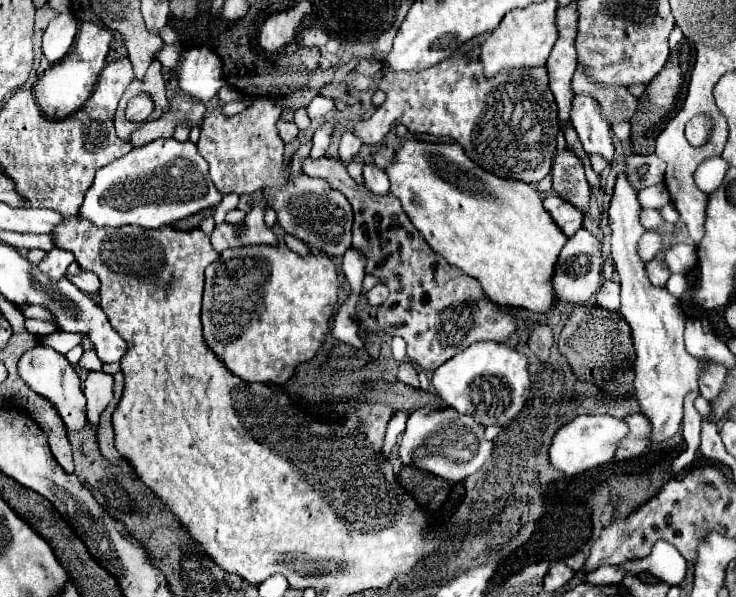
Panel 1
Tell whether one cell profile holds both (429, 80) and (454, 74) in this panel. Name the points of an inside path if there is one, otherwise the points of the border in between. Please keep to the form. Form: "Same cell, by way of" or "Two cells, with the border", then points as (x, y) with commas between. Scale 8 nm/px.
Same cell, by way of (441, 76)

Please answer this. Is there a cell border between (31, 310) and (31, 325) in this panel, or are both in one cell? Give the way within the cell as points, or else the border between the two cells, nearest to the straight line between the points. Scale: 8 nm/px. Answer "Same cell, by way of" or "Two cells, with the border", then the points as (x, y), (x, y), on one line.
Two cells, with the border (25, 318), (44, 318), (48, 321), (53, 322)

